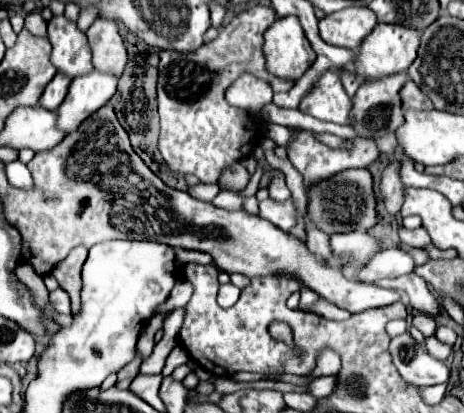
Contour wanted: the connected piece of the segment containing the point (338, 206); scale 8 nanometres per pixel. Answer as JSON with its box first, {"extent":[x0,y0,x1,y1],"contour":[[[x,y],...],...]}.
{"extent":[308,167,378,233],"contour":[[[366,167],[346,169],[328,179],[308,187],[308,217],[324,233],[348,233],[354,229],[368,231],[378,223],[376,195],[372,187],[372,173]]]}

